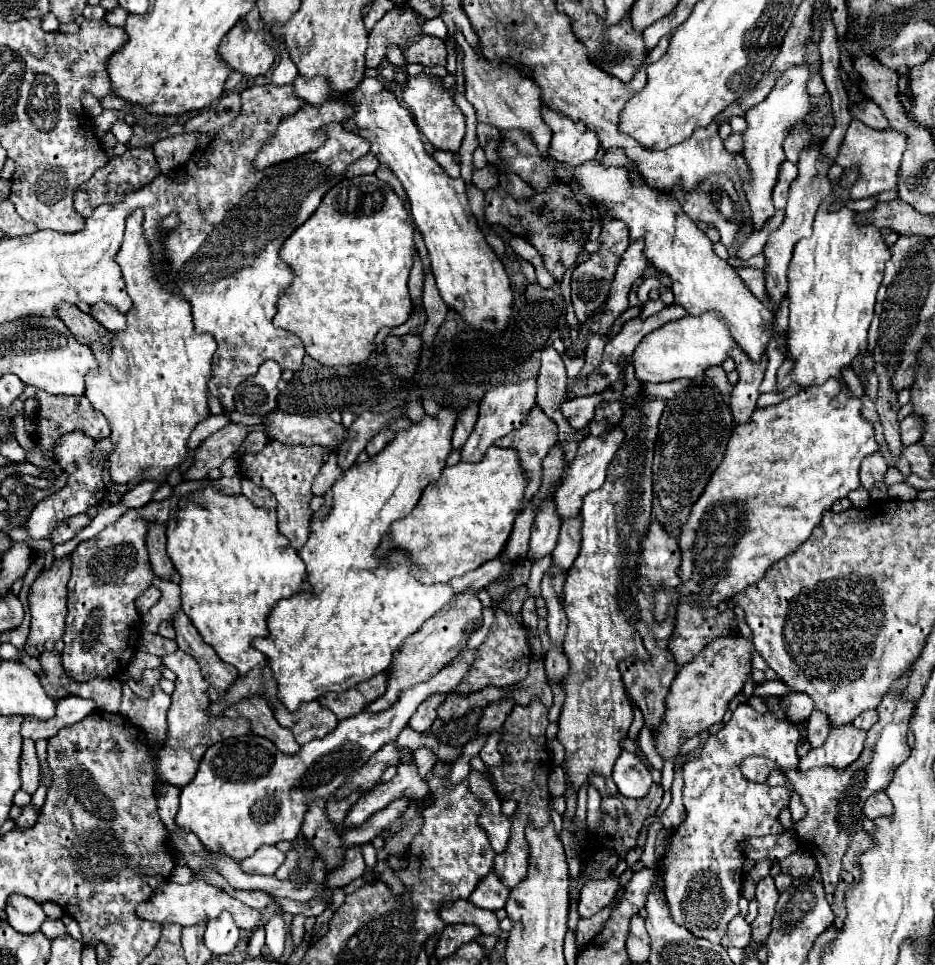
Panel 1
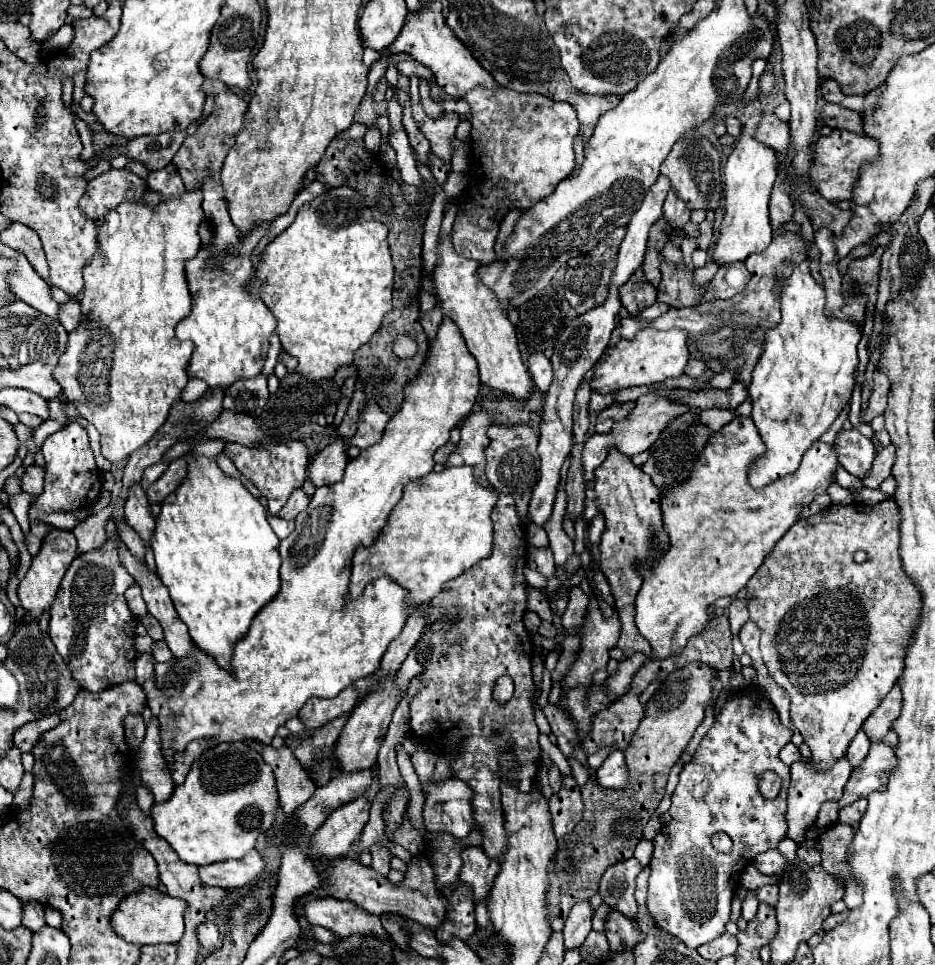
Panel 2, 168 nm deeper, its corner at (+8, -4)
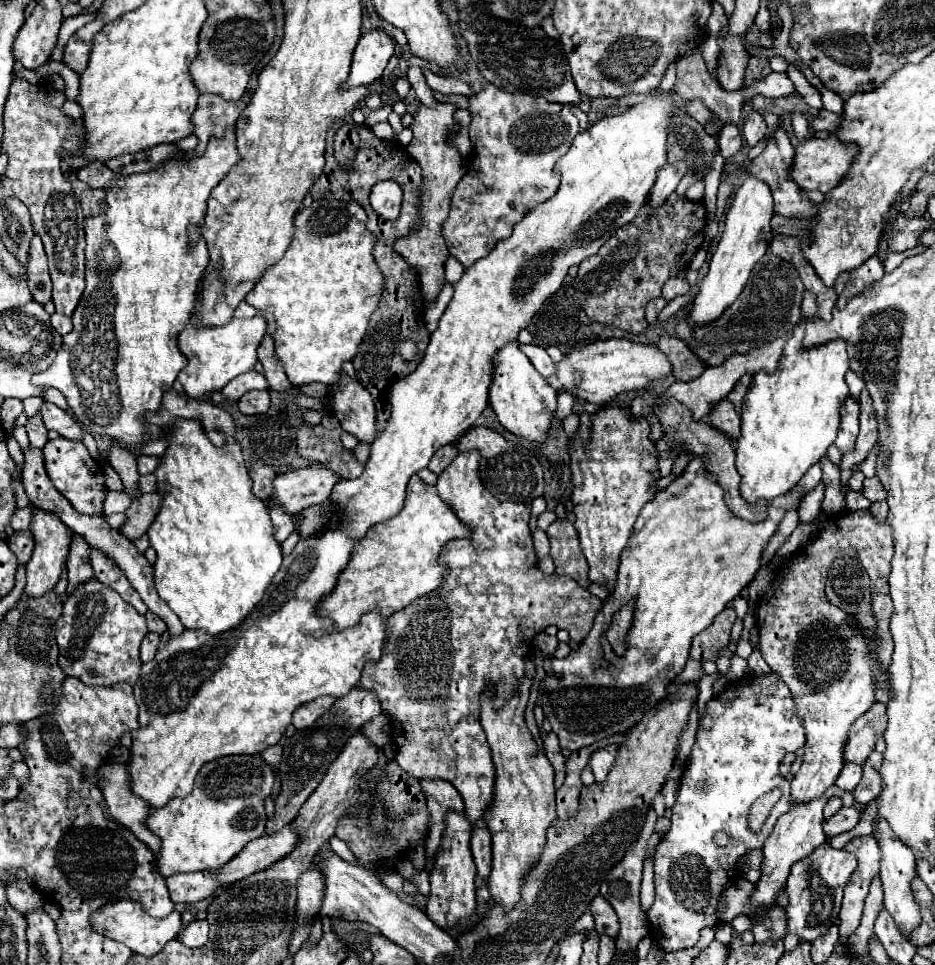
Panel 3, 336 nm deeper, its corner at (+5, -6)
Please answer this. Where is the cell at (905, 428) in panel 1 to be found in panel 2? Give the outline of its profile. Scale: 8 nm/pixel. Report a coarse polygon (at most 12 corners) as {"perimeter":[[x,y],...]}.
{"perimeter":[[888,444],[876,454],[872,474],[862,480],[864,486],[879,488],[890,476],[896,446]]}

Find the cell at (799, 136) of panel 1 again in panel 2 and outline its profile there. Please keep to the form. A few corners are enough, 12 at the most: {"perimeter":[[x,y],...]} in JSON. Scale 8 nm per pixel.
{"perimeter":[[766,114],[756,138],[786,154],[788,124],[776,114]]}

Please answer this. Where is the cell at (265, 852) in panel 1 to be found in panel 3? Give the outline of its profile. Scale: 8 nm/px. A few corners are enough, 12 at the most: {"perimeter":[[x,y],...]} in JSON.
{"perimeter":[[211,872],[169,876],[173,904],[205,900],[219,888]]}

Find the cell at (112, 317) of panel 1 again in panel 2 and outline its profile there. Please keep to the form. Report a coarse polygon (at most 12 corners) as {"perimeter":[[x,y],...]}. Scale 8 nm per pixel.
{"perimeter":[[80,302],[60,306],[60,324],[72,332],[82,318]]}

